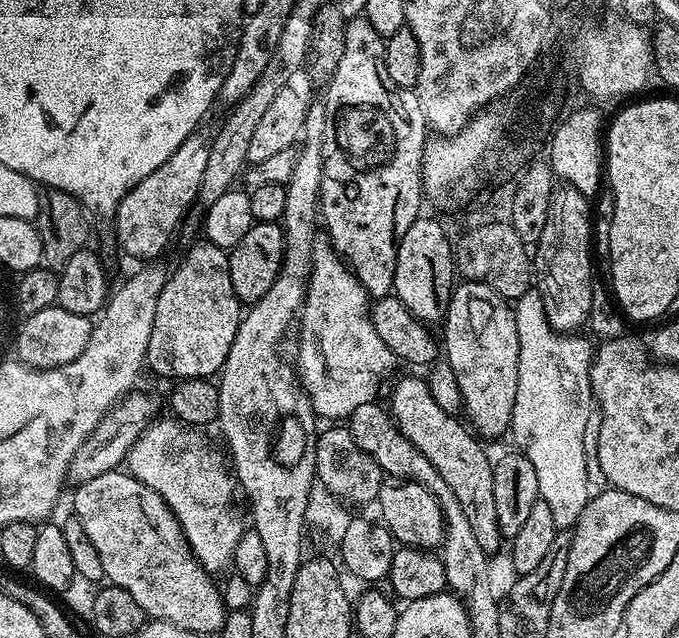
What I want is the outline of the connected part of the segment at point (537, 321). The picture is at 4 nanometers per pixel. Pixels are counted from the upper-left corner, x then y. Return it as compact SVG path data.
M531 288L526 294L522 295L513 303L513 312L515 314L515 326L518 333L518 387L514 396L514 410L511 412L511 426L509 428L510 436L513 436L516 444L515 447L524 453L524 456L530 458L530 462L534 466L534 472L538 477L538 488L540 499L546 502L550 509L550 514L553 515L554 524L559 531L566 532L575 527L577 518L580 516L582 510L588 504L592 496L592 489L590 490L590 480L588 478L588 464L590 468L590 460L586 458L586 444L584 438L586 430L590 422L590 410L594 404L592 398L592 387L590 386L589 372L592 365L592 356L595 352L594 344L580 336L582 334L565 334L553 331L549 324L549 319L546 318L544 297L541 295L539 289Z

